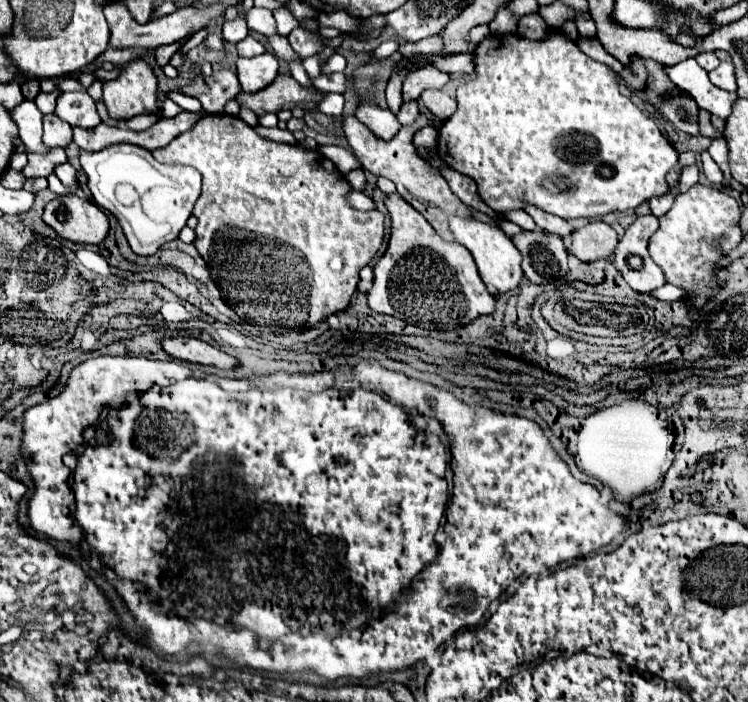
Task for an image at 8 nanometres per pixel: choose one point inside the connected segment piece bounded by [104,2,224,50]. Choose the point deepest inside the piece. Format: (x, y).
(125, 32)

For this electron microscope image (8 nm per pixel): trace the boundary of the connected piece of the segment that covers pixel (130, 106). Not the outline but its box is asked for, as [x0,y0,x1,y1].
[104,60,158,120]

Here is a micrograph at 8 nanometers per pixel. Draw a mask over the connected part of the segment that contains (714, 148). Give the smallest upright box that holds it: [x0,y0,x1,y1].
[708,137,732,187]

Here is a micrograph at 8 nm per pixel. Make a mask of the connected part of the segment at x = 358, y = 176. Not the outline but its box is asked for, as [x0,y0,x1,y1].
[348,168,366,192]

